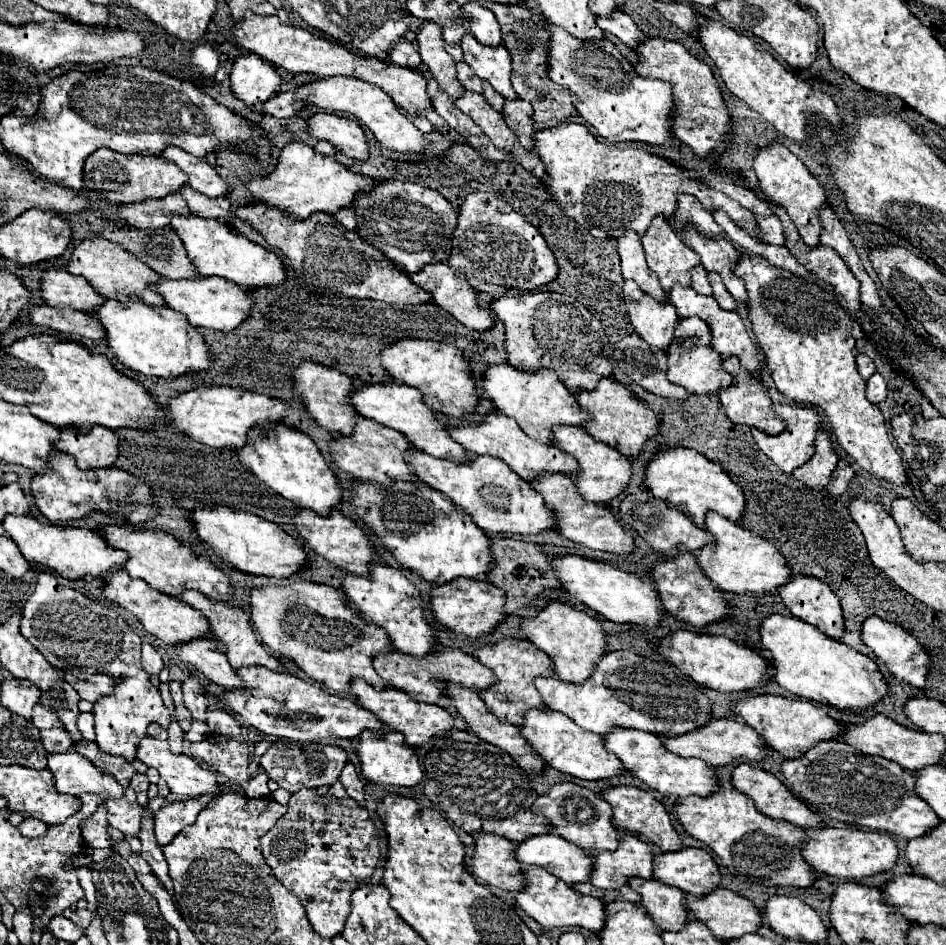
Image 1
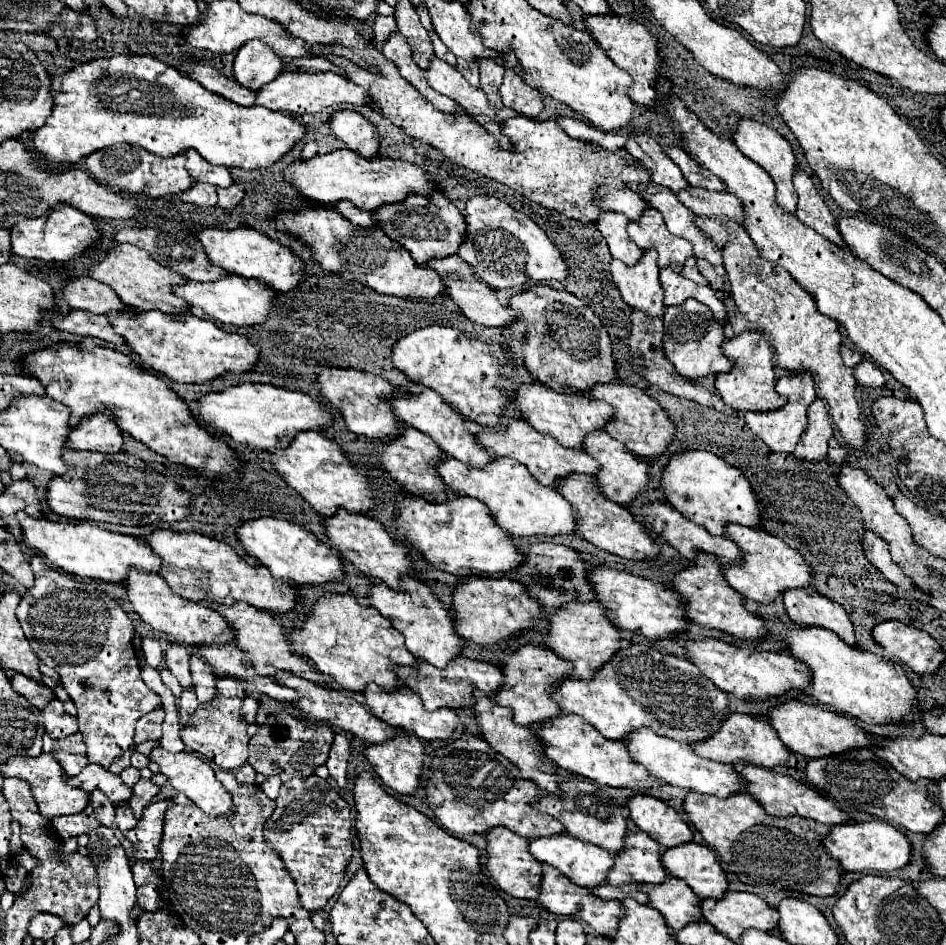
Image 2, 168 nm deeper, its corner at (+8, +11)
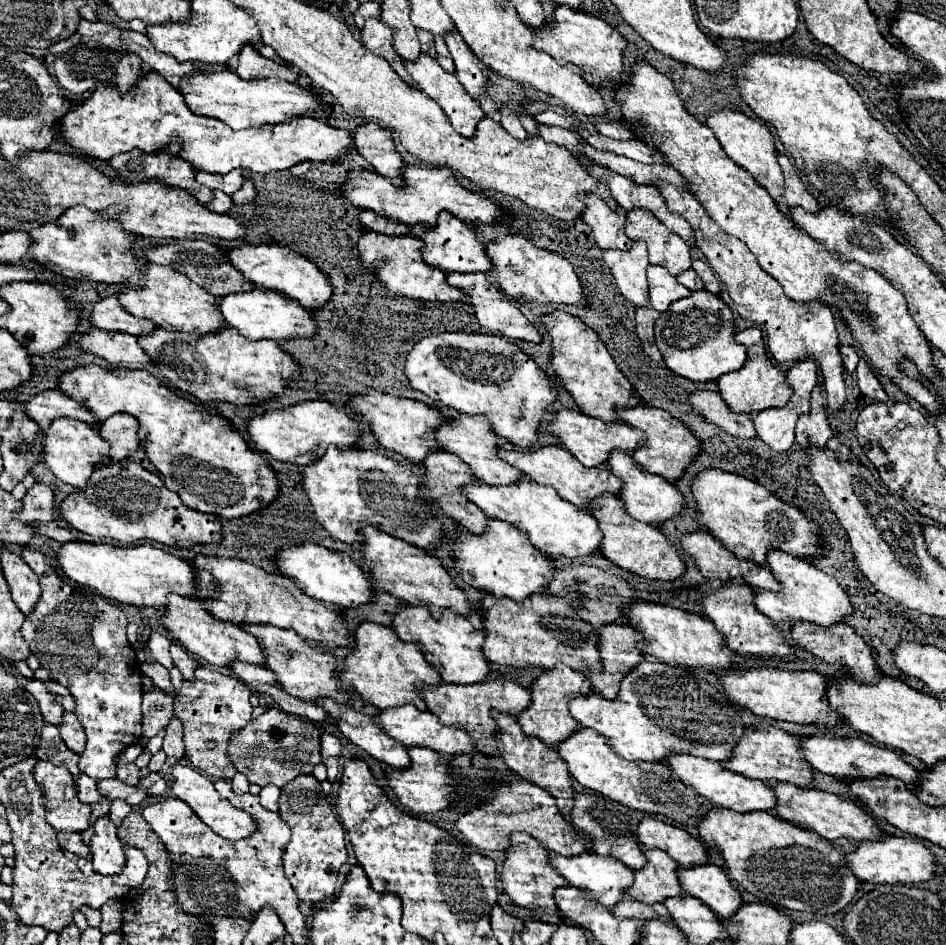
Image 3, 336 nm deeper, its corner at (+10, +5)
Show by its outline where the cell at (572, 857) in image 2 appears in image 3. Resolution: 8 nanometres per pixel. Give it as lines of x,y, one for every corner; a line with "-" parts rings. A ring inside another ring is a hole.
582,853
576,857
556,855
554,859
550,859
550,863
568,881
568,885
590,893
590,897
596,899
598,903
602,903
604,907
614,907
616,903
620,903
624,899
628,887
634,883
634,871
630,867
624,867
624,863
620,863
616,859
600,857
596,853

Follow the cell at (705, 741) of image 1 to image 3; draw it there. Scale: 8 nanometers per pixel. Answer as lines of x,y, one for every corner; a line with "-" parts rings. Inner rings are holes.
762,723
760,729
746,729
744,737
734,749
734,757
730,761
722,763
730,771
736,771
748,779
760,779
760,781
784,781
784,783
794,783
802,789
812,789
814,781
814,769
812,765
804,759
800,737
792,737
788,731
774,727
770,723

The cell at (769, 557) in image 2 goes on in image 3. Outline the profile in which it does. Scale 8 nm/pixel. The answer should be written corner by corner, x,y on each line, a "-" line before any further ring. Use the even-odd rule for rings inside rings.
770,551
768,553
768,567
770,567
772,575
776,579
780,579
782,591
756,593
754,599
756,599
758,611
762,611
772,621
776,621
776,623
804,621
804,623
814,623
814,625
824,627
824,629
832,629
834,625
842,623
846,617
850,617
854,613
850,597
838,585
838,581
834,577
826,575
824,571
816,569
812,563
798,559
798,557
792,557
784,551

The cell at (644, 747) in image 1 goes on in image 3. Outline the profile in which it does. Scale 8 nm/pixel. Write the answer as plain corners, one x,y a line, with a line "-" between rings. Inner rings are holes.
672,755
666,765
682,779
682,783
696,789
702,797
706,797
716,807
734,809
738,813
750,813
750,811
772,811
776,805
776,795
772,787
764,781
752,781
744,775
738,775
734,771
728,771
718,761
708,759
696,759
692,755

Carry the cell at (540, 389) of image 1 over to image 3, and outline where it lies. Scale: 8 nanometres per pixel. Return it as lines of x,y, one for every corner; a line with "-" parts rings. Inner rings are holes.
560,411
554,417
554,423
550,425
550,431
558,435
564,443
564,447
586,467
606,467
606,461
612,451
622,449
626,453
636,451
640,445
644,445
644,433
640,429
630,427
628,423
604,423
600,419
588,417
578,411

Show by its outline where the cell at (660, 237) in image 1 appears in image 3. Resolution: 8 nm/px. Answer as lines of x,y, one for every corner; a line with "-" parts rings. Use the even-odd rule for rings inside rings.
632,209
626,215
626,235
632,241
644,239
650,263
666,267
670,275
676,277
690,269
690,247
676,233
668,231
648,209

